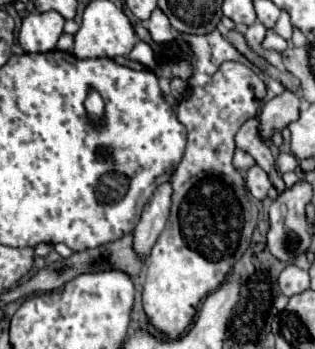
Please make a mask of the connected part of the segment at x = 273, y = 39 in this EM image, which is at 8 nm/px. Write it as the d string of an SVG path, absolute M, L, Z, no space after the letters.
M269 29L267 35L265 35L265 39L263 39L263 43L261 43L261 47L263 49L275 49L275 51L281 53L281 51L287 49L287 41Z

